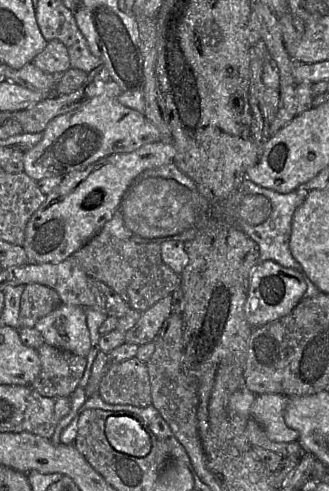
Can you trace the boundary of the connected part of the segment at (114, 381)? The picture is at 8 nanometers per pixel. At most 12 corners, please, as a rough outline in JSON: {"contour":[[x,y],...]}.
{"contour":[[113,364],[99,395],[108,404],[151,406],[147,364]]}

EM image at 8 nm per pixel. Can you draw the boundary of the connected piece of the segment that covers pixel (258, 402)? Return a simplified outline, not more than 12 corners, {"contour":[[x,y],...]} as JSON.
{"contour":[[246,386],[229,398],[233,416],[255,419],[274,442],[298,442],[286,425],[288,397]]}

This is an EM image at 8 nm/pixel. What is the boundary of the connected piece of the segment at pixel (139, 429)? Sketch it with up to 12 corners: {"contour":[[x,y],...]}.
{"contour":[[108,417],[105,435],[118,452],[145,457],[151,431],[133,417]]}

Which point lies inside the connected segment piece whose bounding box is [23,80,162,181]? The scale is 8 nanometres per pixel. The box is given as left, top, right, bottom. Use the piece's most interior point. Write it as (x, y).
(70, 142)

